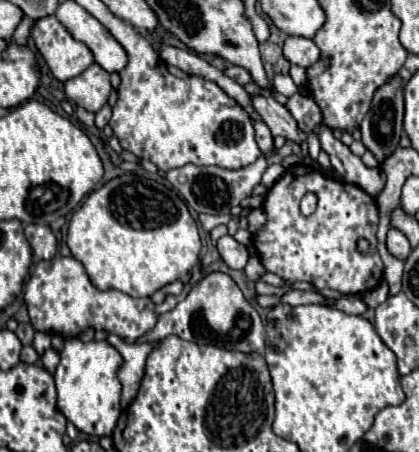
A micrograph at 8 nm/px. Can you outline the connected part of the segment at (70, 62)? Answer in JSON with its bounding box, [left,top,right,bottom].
[31,16,93,82]

